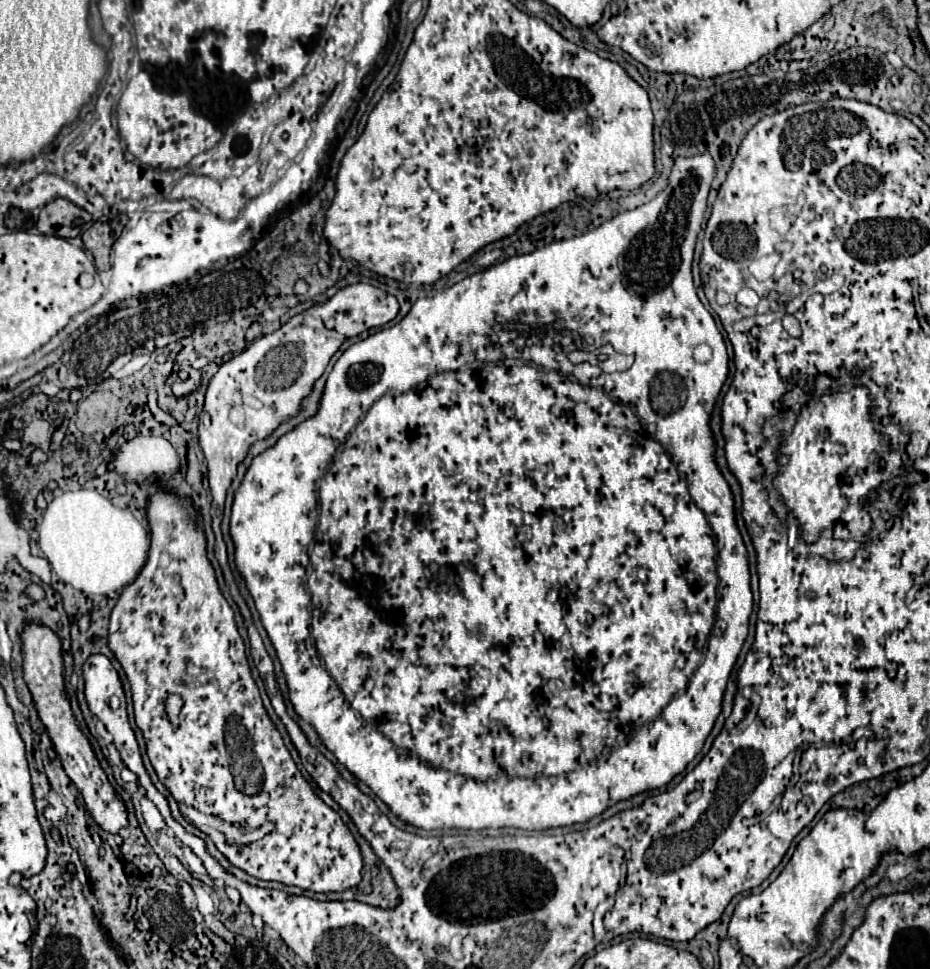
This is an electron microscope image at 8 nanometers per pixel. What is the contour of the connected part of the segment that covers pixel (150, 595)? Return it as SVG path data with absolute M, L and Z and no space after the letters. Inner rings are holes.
M158 490L148 500L148 524L152 540L148 560L138 578L124 588L110 614L108 646L130 680L136 724L144 734L148 748L146 752L158 778L172 792L178 804L188 804L204 814L242 822L244 826L248 822L274 822L270 836L272 850L260 848L258 854L252 854L250 848L242 852L238 848L230 848L226 840L220 838L220 834L212 834L212 830L204 828L204 832L214 838L218 850L234 866L246 870L248 874L260 880L276 880L312 892L342 892L356 886L360 882L364 866L360 848L342 818L330 806L326 806L314 794L312 786L302 778L290 752L284 746L280 732L262 706L258 686L250 674L246 660L246 648L234 622L234 612L222 596L214 568L206 556L206 538L204 530L198 528L198 512L188 500L180 500L178 496L168 496L168 492ZM186 660L192 660L196 666L204 666L206 674L190 676L186 672ZM170 694L180 694L184 698L176 726L170 722L170 716L166 712L166 700ZM234 760L238 760L240 766L238 774L248 774L248 778L240 778L238 784L234 784ZM256 772L262 772L260 780L256 778Z

